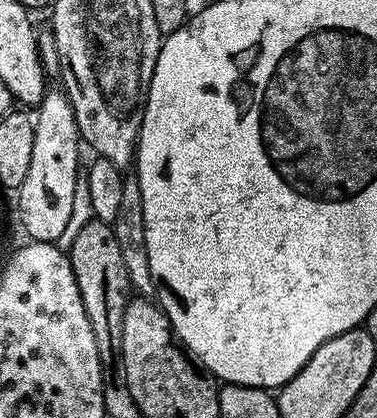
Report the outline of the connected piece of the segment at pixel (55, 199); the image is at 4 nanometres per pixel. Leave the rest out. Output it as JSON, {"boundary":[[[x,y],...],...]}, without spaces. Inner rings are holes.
{"boundary":[[[49,89],[35,109],[34,149],[30,156],[30,169],[18,191],[20,197],[20,222],[27,237],[33,242],[55,244],[73,210],[74,188],[82,176],[80,150],[82,139],[74,116],[74,108],[63,89]]]}

